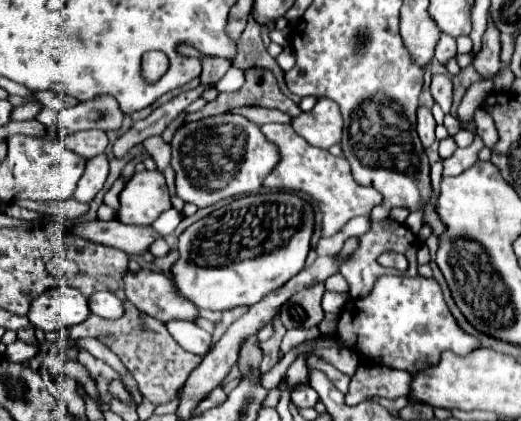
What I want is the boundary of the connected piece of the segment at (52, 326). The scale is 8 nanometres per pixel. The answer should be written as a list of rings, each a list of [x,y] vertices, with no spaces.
[[[52,287],[34,299],[28,319],[36,329],[60,331],[78,325],[90,315],[88,297],[72,287]]]

